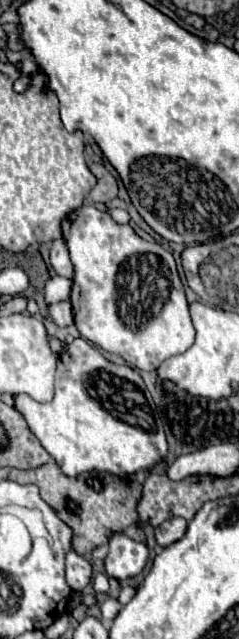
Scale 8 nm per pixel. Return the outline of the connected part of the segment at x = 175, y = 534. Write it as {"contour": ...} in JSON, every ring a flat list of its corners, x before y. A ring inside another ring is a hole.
{"contour":[[173,517,155,529,155,539,161,547,169,547,171,543,179,541,185,535,185,529,187,529,187,521,183,517]]}

